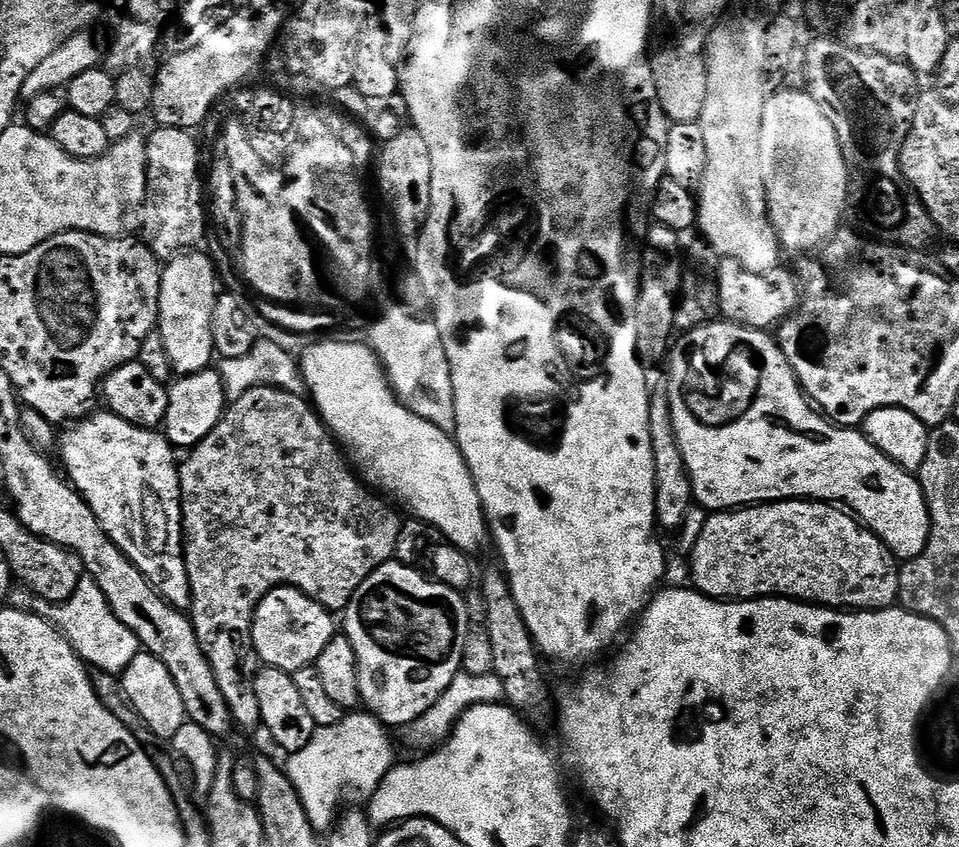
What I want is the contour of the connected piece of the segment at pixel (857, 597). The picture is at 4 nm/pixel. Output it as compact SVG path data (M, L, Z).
M778 500L765 502L755 506L745 506L739 510L726 512L714 512L708 517L708 521L702 526L698 534L698 542L690 553L692 559L692 580L696 591L704 596L710 596L714 600L759 600L761 598L791 598L801 602L811 602L821 606L835 606L840 610L875 610L877 608L890 608L897 603L900 591L898 590L897 561L891 552L871 528L865 526L855 515L849 514L843 507L831 502L817 502L815 500Z

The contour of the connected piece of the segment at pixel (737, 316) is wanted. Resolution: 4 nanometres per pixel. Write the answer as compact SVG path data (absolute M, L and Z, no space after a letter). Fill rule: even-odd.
M723 258L718 270L718 302L719 315L732 324L741 324L747 328L771 329L788 319L800 307L802 289L795 271L787 266L770 270L766 274L754 274L754 270L746 270L742 262L734 262L734 258Z

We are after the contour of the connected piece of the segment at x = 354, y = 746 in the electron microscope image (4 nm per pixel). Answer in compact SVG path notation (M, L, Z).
M356 714L345 715L336 725L317 727L314 738L310 738L302 750L287 757L286 771L290 782L298 790L310 814L335 813L336 803L343 798L347 788L365 794L375 792L376 787L384 781L384 776L394 767L389 729L375 715L352 715Z

